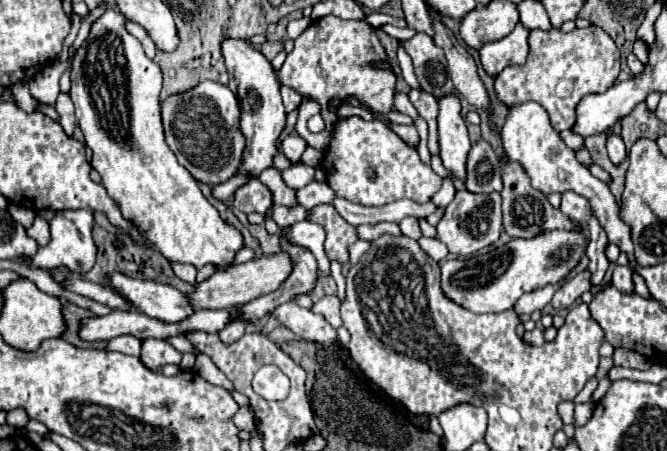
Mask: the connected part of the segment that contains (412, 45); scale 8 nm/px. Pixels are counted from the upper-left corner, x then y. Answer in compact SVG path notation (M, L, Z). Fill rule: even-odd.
M418 32L404 42L404 50L410 54L420 88L432 96L444 96L444 92L454 92L452 78L448 76L448 64L444 50L434 44L434 40Z

